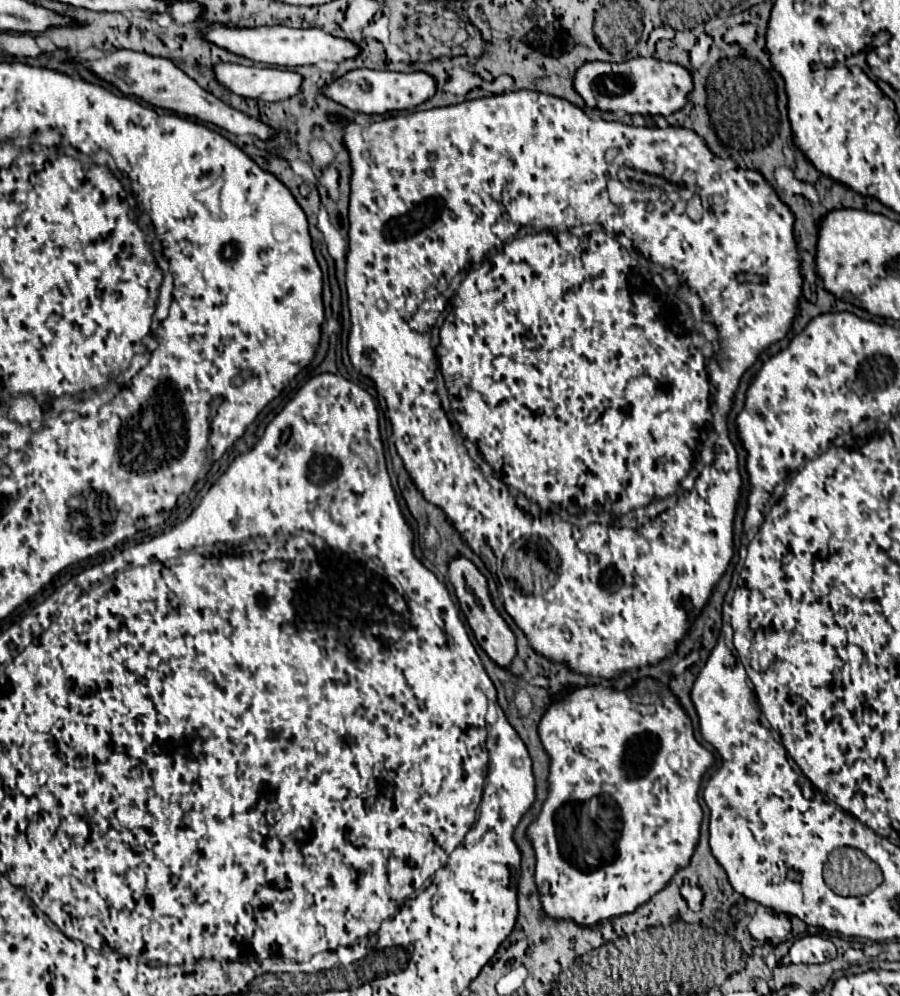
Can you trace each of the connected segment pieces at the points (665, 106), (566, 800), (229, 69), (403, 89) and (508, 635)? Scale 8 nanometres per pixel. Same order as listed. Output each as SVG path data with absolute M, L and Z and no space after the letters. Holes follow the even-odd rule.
M637 57L625 63L585 63L577 69L573 77L573 89L583 97L587 107L595 107L601 111L625 111L629 115L671 115L679 111L687 93L691 91L691 75L687 69L675 63L665 63L653 57Z
M585 685L585 687L571 687L567 691L561 691L557 699L553 699L545 711L545 715L539 721L539 737L541 743L551 759L551 767L549 767L549 795L547 801L543 803L543 809L539 813L539 817L527 827L527 839L533 845L535 851L535 859L537 859L537 869L535 869L535 883L537 883L537 891L539 891L539 899L541 899L541 909L547 917L555 919L555 921L575 921L581 927L595 927L601 923L607 923L611 919L617 919L621 915L633 913L637 907L641 907L643 903L647 903L655 893L659 893L661 889L667 887L667 883L671 881L671 877L689 865L693 851L699 843L699 829L701 829L701 821L703 821L703 809L699 805L699 785L703 775L707 773L707 769L715 763L715 757L711 751L707 751L705 747L701 747L701 743L695 739L693 735L693 725L691 719L687 717L685 709L679 705L677 697L671 691L665 691L665 699L661 703L633 703L625 691L615 691L611 687L603 687L603 685ZM607 793L613 801L615 801L615 825L607 827L607 833L597 833L597 837L581 837L583 833L567 833L567 811L569 807L579 807L581 803L589 803L591 797L599 797Z
M217 63L213 73L219 85L233 91L239 97L251 97L261 101L283 101L295 95L299 89L299 73L277 67L247 67L237 63Z
M353 69L337 77L333 83L325 85L321 91L327 99L365 115L383 115L385 111L409 111L421 105L425 99L435 93L435 79L427 73L393 73L393 71L375 71L375 69Z
M453 557L447 565L447 575L451 585L455 587L455 595L459 599L459 607L467 617L467 623L471 625L475 639L479 641L479 645L485 649L485 653L501 667L509 667L513 657L515 657L515 635L509 629L509 625L505 623L505 619L499 615L499 611L493 607L491 595L489 595L489 585L487 585L487 577L467 559L467 557Z

